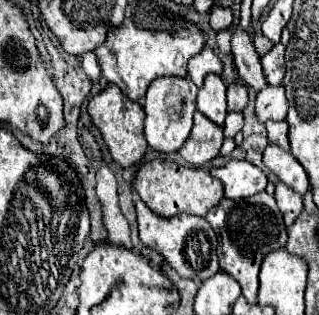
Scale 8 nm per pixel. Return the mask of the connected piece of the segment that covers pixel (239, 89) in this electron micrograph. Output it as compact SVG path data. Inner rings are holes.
M244 84L228 86L228 110L230 112L242 112L246 102L248 102L248 88Z

